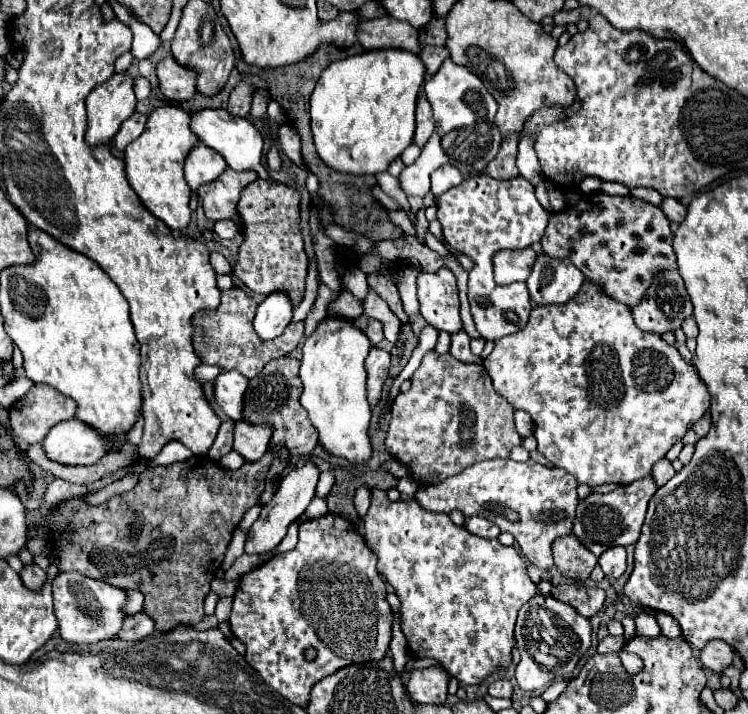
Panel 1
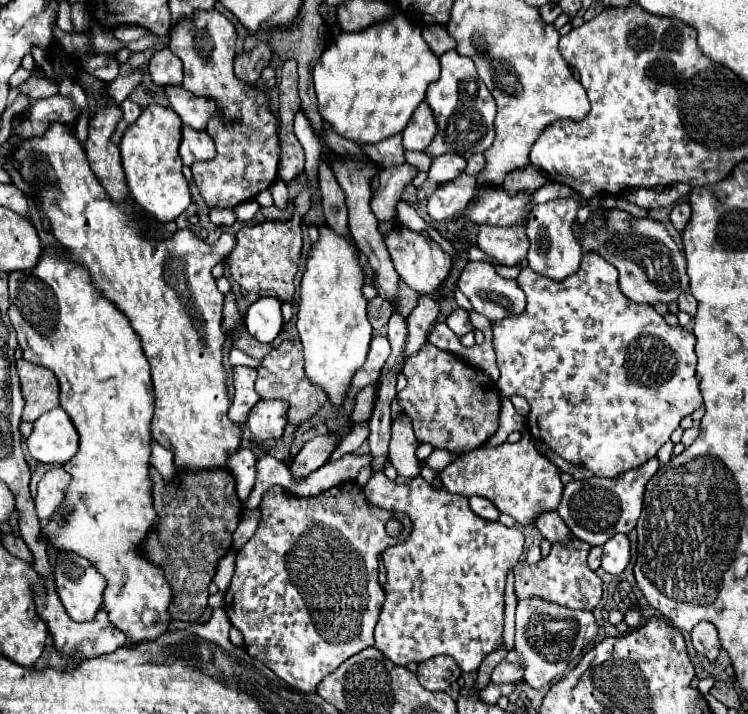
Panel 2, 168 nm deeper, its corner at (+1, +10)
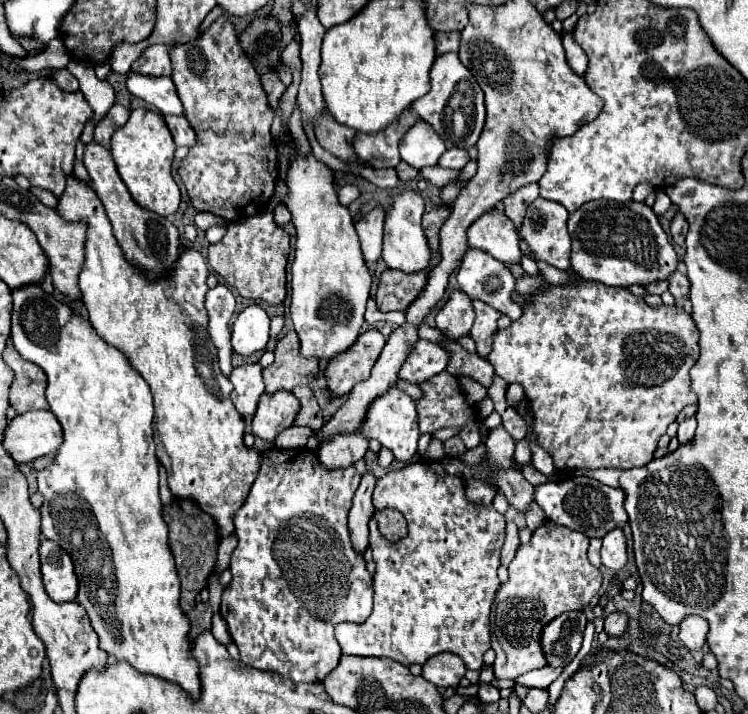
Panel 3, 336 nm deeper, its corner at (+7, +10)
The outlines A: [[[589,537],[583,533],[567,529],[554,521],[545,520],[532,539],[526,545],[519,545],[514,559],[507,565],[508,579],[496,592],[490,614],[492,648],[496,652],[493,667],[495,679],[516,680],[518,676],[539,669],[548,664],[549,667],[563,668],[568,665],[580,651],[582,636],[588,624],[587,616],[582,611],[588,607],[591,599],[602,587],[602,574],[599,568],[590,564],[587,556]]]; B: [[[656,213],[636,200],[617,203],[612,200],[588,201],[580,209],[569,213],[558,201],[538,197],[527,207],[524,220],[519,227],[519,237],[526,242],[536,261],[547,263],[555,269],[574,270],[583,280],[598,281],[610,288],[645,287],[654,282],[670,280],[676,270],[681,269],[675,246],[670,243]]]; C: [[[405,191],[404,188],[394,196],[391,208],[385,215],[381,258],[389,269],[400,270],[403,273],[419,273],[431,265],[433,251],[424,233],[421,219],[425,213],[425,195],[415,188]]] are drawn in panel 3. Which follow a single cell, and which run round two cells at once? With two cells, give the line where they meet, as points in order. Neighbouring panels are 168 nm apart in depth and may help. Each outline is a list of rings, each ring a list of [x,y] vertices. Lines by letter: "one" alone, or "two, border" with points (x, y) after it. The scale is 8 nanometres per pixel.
A: two, border (581, 611), (574, 609), (561, 612), (541, 629), (539, 634), (540, 647), (547, 663)
B: two, border (569, 213), (566, 228), (570, 237), (569, 260), (571, 267)
C: one

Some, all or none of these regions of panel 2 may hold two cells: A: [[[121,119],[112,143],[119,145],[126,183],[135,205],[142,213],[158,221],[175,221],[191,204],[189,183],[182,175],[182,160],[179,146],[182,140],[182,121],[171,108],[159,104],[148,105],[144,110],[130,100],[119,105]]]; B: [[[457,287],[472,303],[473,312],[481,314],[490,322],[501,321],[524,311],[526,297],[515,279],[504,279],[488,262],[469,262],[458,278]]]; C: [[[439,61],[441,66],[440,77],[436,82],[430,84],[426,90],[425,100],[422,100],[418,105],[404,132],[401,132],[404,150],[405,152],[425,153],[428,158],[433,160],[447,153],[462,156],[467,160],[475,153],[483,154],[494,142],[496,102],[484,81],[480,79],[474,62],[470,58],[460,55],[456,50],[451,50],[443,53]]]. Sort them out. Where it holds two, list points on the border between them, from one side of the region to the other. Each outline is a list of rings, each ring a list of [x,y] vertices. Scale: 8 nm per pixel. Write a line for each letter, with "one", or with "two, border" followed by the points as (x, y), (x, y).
A: two, border (143, 110), (137, 119), (124, 130), (119, 144)
B: one
C: two, border (425, 100), (431, 110), (436, 126), (436, 132), (426, 148), (426, 152)

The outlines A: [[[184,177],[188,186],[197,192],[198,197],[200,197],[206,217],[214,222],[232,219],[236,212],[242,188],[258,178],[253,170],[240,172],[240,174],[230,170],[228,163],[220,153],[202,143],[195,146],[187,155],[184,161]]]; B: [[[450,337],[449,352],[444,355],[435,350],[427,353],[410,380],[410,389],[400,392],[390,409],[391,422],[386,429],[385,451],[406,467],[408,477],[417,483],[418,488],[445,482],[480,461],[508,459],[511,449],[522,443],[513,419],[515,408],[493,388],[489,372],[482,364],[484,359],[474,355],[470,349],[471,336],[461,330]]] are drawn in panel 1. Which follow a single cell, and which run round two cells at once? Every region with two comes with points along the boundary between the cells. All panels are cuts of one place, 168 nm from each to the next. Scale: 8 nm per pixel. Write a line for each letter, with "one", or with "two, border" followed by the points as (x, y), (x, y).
A: two, border (227, 167), (217, 178), (206, 182), (197, 191)
B: two, border (448, 353), (463, 362), (478, 362), (481, 364)

